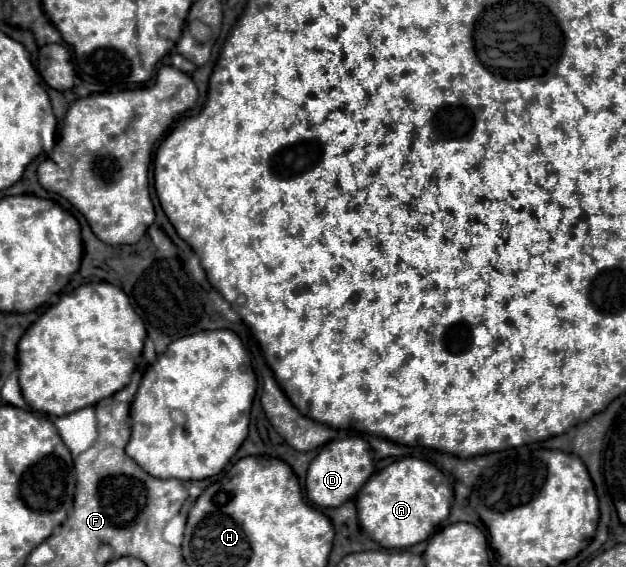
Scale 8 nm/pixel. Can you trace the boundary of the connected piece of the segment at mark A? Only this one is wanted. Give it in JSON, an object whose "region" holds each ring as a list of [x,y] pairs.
{"region":[[[402,458],[376,472],[356,496],[362,530],[384,548],[410,548],[428,540],[450,514],[454,492],[440,468],[428,460]]]}

